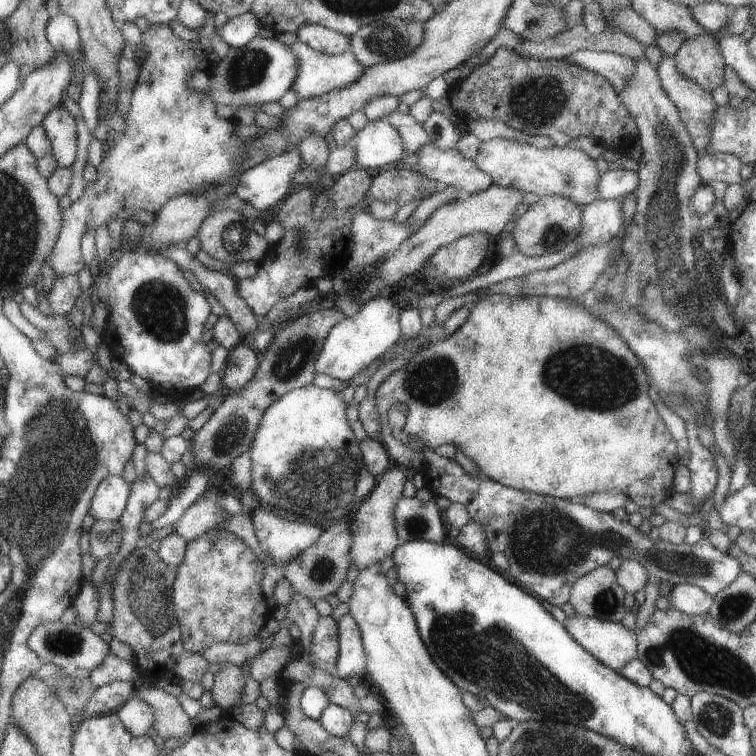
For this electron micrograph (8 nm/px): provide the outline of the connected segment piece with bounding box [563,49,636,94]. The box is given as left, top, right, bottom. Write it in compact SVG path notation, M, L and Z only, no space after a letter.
M574 50L572 54L564 56L563 59L570 64L578 64L580 68L606 77L615 86L617 94L624 90L624 84L632 78L636 70L632 58L605 51Z

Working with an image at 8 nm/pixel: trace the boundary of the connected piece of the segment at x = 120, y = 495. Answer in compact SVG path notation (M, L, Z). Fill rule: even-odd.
M120 474L108 476L95 492L92 516L98 521L115 522L123 517L131 496L132 484L127 483Z

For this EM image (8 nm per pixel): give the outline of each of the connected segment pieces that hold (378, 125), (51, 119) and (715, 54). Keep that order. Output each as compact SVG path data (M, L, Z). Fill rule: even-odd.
M384 119L369 121L362 130L356 131L352 144L356 167L364 171L378 170L388 164L398 165L407 156L398 130Z
M60 104L48 112L41 126L50 142L52 156L58 162L58 168L72 168L78 159L79 143L75 118Z
M710 32L686 38L675 55L676 65L688 80L702 84L708 92L725 85L725 59Z

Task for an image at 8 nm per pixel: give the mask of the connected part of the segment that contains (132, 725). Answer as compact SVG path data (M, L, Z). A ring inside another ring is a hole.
M133 695L115 714L123 722L124 728L136 737L147 735L154 722L152 708L136 695Z

